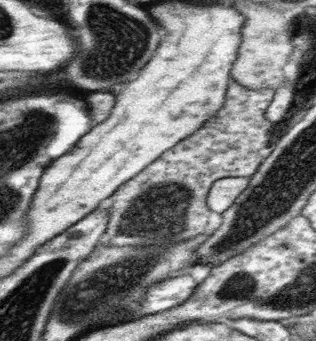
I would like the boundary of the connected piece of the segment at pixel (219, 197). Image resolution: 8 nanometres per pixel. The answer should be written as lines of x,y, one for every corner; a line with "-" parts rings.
227,177
216,180
208,193
207,204
212,212
225,212
235,204
237,196
249,186
250,177

